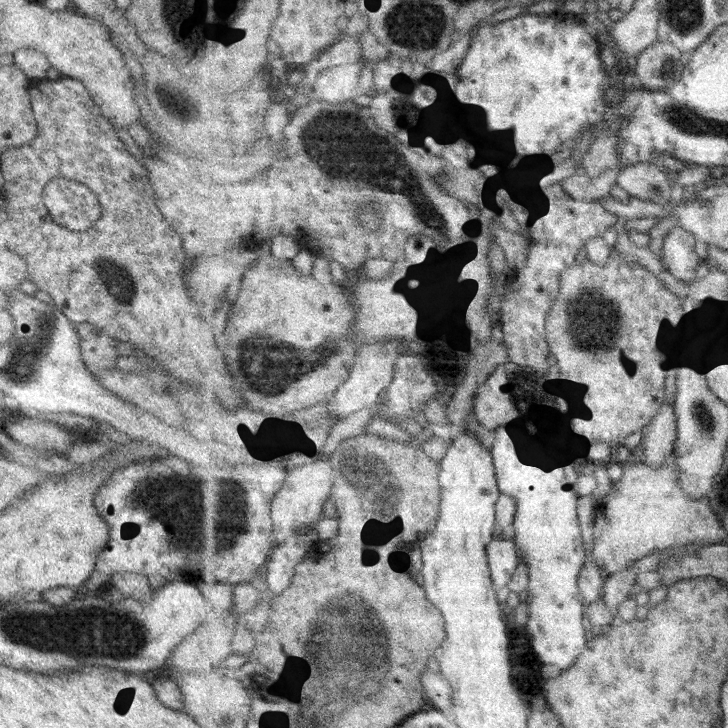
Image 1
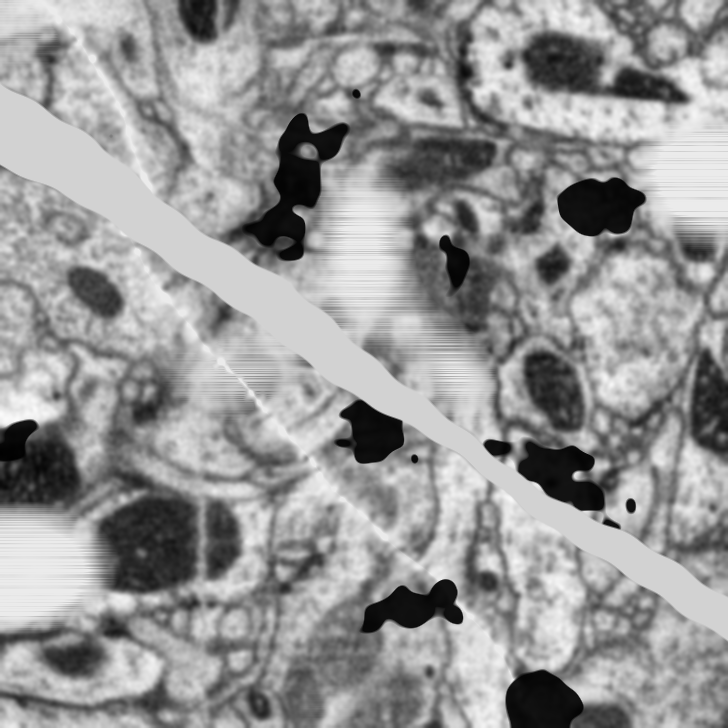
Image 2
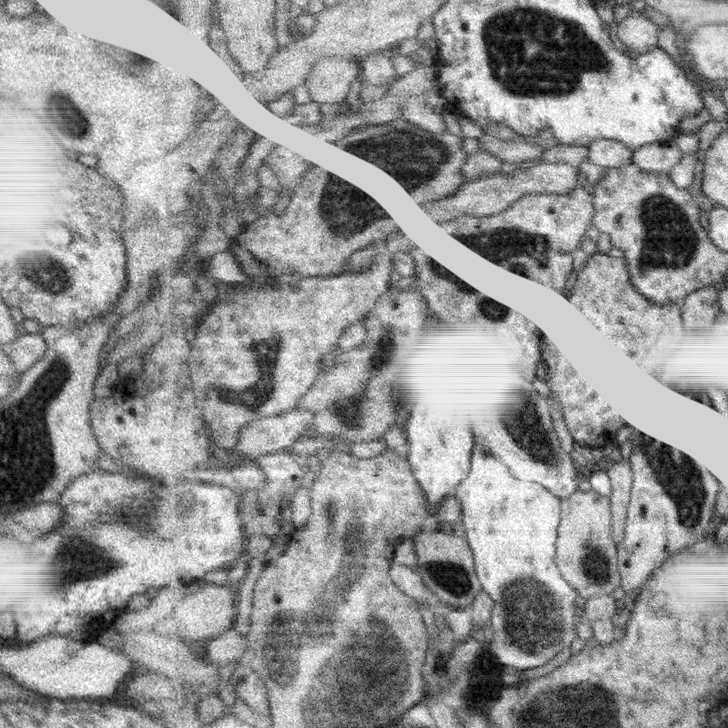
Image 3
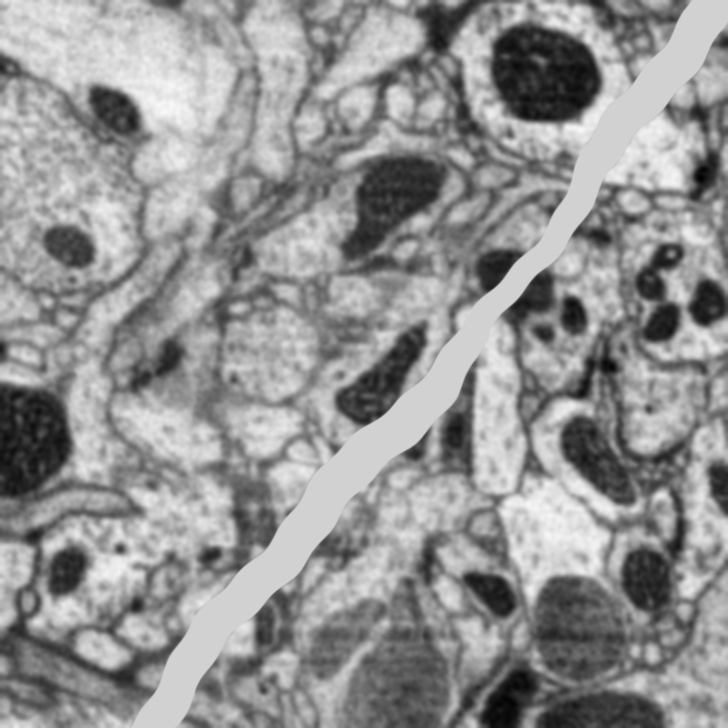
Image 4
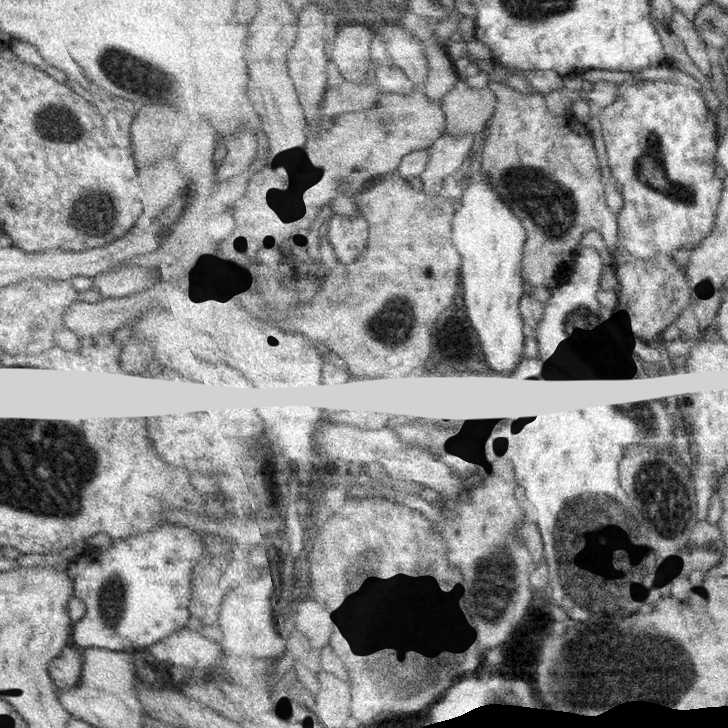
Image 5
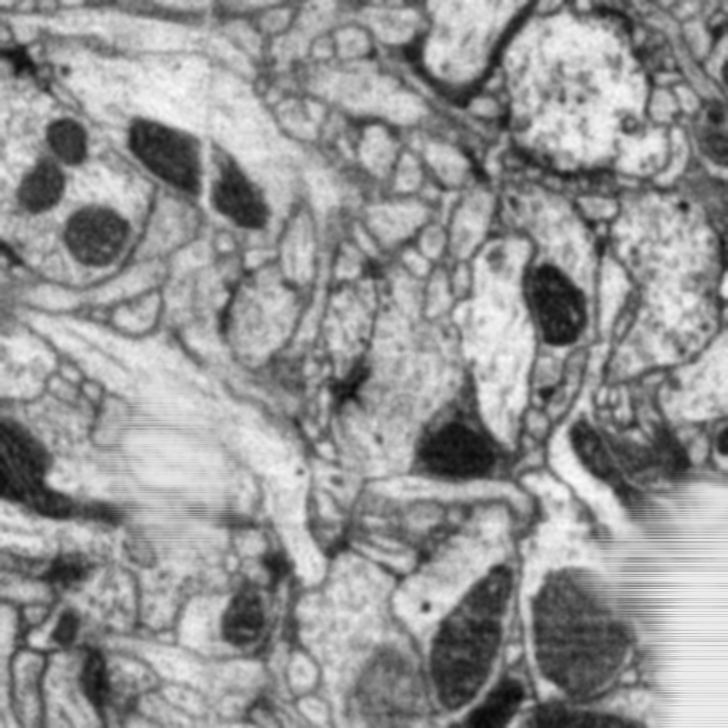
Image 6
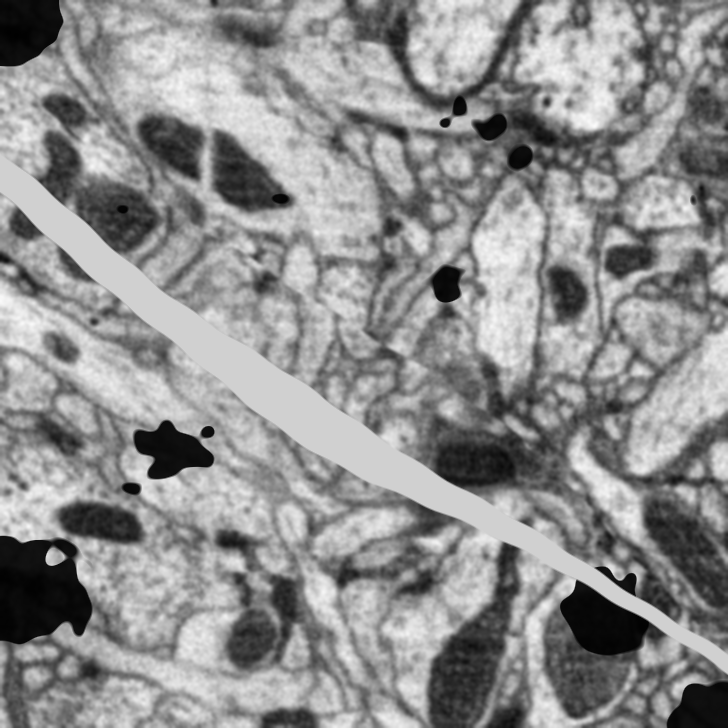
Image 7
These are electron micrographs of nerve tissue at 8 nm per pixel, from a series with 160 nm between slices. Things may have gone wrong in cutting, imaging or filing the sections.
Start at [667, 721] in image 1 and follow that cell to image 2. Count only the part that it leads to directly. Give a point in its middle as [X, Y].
[632, 722]

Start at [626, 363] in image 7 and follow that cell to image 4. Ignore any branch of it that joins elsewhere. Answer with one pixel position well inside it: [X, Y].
[689, 312]

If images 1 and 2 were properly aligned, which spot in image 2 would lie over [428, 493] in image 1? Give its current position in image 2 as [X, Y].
[419, 495]

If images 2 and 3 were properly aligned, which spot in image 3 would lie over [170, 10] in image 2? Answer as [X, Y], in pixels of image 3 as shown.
[102, 58]

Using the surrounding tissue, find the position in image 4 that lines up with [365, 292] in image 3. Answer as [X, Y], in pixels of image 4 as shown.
[394, 290]

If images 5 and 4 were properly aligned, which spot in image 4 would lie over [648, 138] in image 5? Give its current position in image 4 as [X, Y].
[666, 259]

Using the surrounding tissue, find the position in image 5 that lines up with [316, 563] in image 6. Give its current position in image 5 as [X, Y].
[336, 510]

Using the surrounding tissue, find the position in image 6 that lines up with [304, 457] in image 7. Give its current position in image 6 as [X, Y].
[308, 429]

